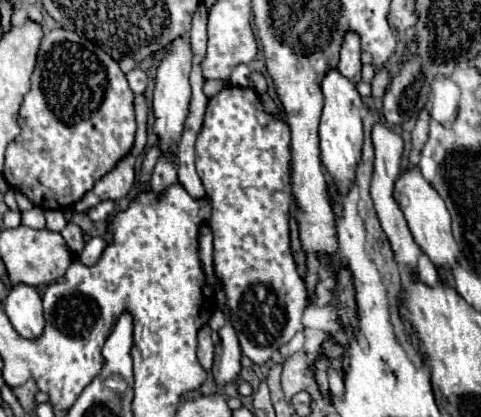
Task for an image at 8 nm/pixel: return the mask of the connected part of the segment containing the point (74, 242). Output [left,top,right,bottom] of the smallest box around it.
[61,221,83,255]

